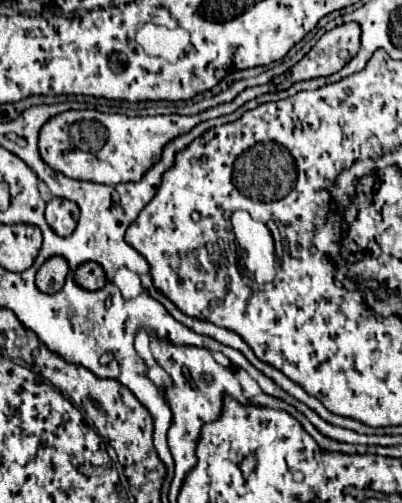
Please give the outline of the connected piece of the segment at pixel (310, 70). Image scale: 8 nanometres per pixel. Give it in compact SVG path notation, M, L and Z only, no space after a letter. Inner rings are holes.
M342 23L338 27L334 27L332 31L326 31L316 45L304 55L304 59L300 59L288 73L288 79L276 86L278 91L286 90L294 81L302 81L302 79L312 79L312 77L326 77L332 75L336 71L340 71L360 49L360 27L358 23Z

